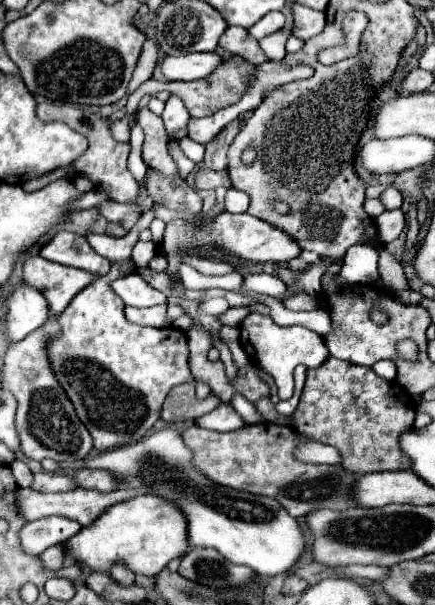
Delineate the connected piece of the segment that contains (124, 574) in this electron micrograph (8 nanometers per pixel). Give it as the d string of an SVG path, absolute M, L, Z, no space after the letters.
M114 563L110 567L112 579L116 579L120 585L132 585L134 583L134 573L124 565L124 563Z

